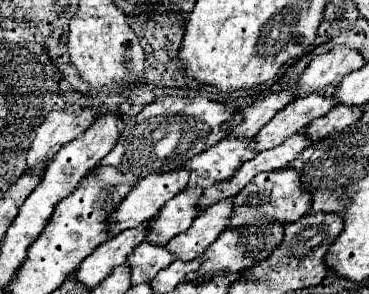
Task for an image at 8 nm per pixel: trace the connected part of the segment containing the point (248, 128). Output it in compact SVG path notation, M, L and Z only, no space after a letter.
M295 88L283 90L283 92L275 92L275 94L267 94L259 102L255 102L255 104L251 104L251 106L247 106L247 108L241 110L241 114L245 116L245 120L239 126L235 126L229 132L229 136L233 136L233 138L255 136L281 108L285 108L295 98L297 98Z

